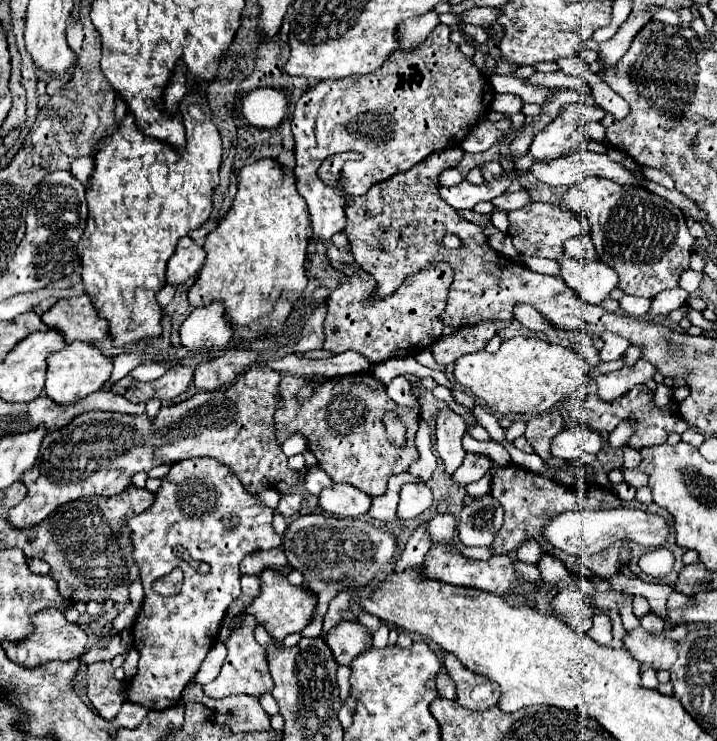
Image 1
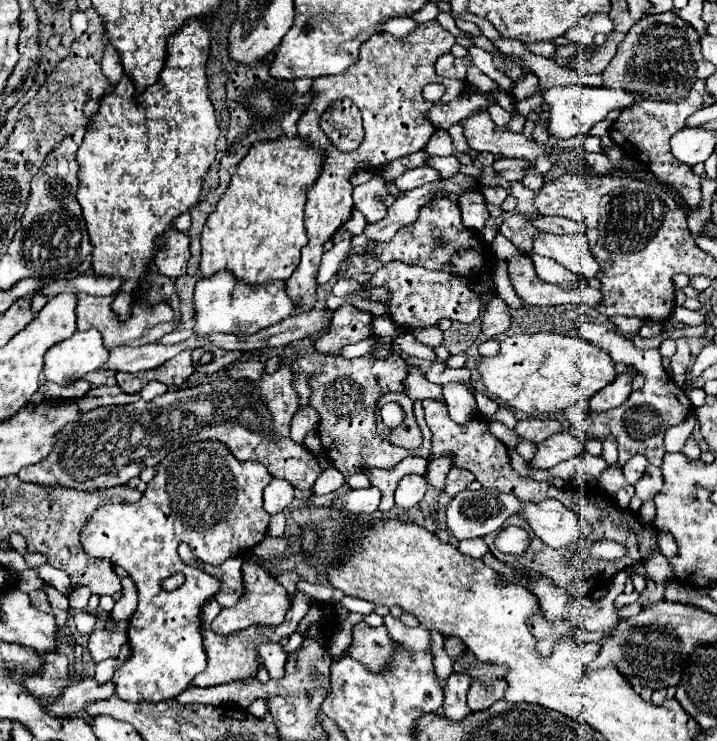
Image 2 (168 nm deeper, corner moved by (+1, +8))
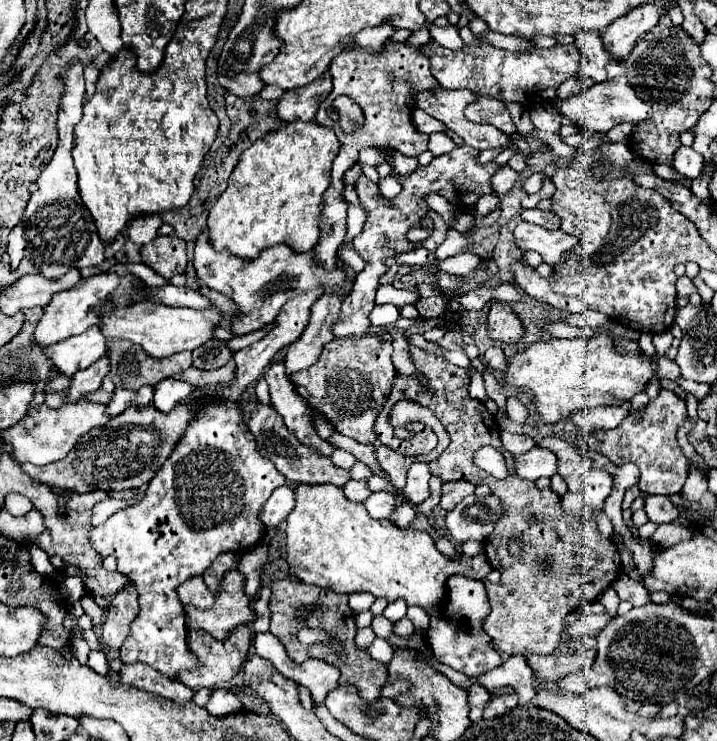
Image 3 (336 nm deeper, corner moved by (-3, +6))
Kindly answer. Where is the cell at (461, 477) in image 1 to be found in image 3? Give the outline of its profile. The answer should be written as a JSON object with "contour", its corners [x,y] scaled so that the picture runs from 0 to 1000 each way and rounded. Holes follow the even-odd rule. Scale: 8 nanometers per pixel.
{"contour":[[[636,648],[636,650],[619,650],[616,653],[616,675],[614,675],[614,686],[619,691],[628,691],[644,672],[650,672],[653,667],[661,664],[661,653],[647,650],[647,648]]]}

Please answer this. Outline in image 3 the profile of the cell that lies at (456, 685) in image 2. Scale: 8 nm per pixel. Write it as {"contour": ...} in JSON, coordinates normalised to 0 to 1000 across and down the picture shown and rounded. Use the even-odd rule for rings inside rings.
{"contour":[[[658,926],[653,931],[653,945],[656,945],[656,972],[658,974],[667,974],[672,972],[672,958],[678,953],[678,945],[681,945],[683,934],[672,926]]]}

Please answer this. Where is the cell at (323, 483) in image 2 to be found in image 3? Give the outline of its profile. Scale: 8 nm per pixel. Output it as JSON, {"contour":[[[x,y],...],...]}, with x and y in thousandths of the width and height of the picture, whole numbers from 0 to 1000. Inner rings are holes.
{"contour":[[[488,648],[477,661],[480,661],[483,672],[491,677],[508,677],[519,667],[519,661],[513,659],[513,653],[508,648]]]}

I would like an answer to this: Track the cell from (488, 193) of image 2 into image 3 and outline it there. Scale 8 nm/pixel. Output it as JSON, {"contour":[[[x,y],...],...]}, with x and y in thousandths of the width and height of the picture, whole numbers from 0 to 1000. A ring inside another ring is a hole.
{"contour":[[[678,262],[675,267],[669,267],[669,273],[664,275],[664,291],[678,291],[686,283],[692,283],[697,275],[697,267],[692,262]]]}

